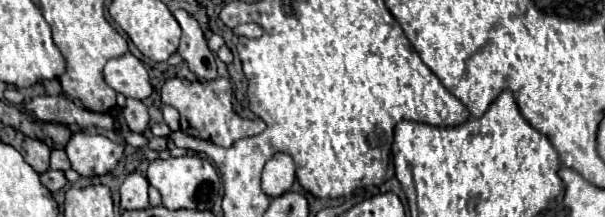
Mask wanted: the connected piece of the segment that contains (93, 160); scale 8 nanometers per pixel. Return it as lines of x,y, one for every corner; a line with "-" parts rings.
74,132
66,144
66,154
72,168
80,176
104,176
122,158
124,146
108,140
102,134
86,134

